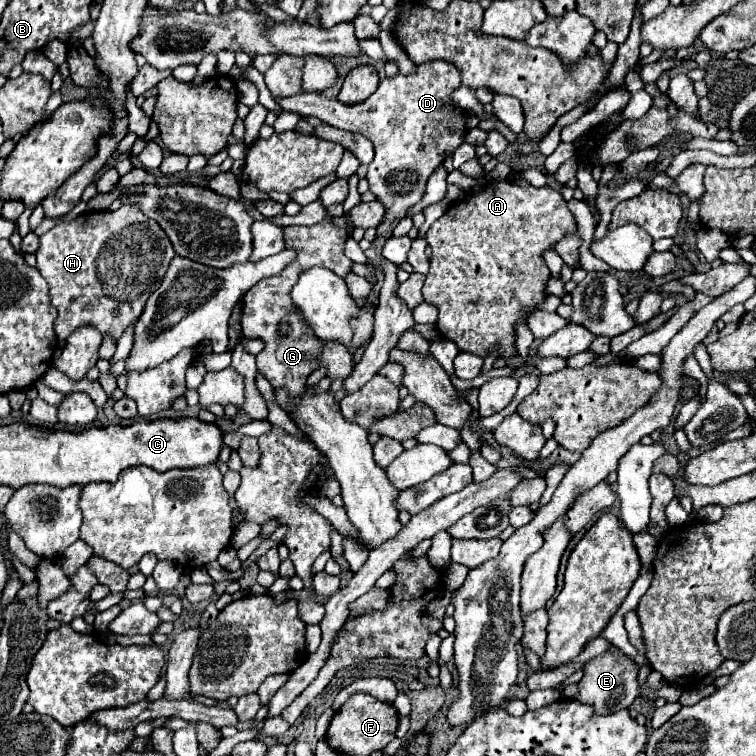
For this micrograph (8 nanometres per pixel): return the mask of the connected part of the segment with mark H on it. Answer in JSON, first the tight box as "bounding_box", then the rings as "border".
{"bounding_box":[36,204,176,340],"border":[[[122,204],[116,212],[84,212],[70,222],[56,224],[40,238],[40,250],[36,252],[36,258],[40,274],[50,286],[52,304],[58,310],[58,318],[54,322],[58,340],[66,340],[76,328],[88,324],[96,326],[104,336],[112,334],[114,338],[120,338],[124,328],[142,314],[146,300],[160,286],[174,256],[176,252],[166,232],[156,224],[156,220],[144,216],[134,204]]]}

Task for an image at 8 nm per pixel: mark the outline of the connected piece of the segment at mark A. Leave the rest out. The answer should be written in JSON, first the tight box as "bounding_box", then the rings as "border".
{"bounding_box":[422,180,576,358],"border":[[[502,180],[502,182],[488,182],[484,186],[482,192],[478,194],[466,194],[460,202],[454,202],[450,204],[450,208],[446,210],[446,214],[442,218],[438,218],[430,230],[426,232],[426,242],[428,246],[432,248],[432,256],[430,256],[430,272],[426,274],[426,282],[424,282],[424,288],[422,288],[422,294],[424,294],[424,300],[434,304],[438,308],[438,320],[436,320],[436,330],[440,332],[442,338],[446,340],[452,340],[460,350],[464,352],[474,352],[478,356],[486,356],[486,352],[496,346],[500,350],[500,356],[502,358],[512,358],[516,356],[516,330],[514,330],[514,324],[518,318],[524,318],[534,312],[534,306],[540,304],[544,300],[544,288],[546,288],[546,282],[550,278],[550,270],[548,266],[544,264],[542,260],[542,252],[550,246],[554,246],[560,238],[564,238],[566,234],[570,232],[576,232],[576,220],[572,216],[572,212],[568,210],[566,206],[566,200],[560,196],[560,192],[544,186],[544,188],[534,188],[530,186],[526,180],[522,182],[508,182],[508,180]]]}

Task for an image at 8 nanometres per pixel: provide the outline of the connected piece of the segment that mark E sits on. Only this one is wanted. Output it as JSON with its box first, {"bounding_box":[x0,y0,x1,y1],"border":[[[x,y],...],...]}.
{"bounding_box":[574,648,640,716],"border":[[[612,648],[612,652],[606,652],[584,666],[584,676],[578,682],[578,694],[574,696],[574,700],[592,706],[596,714],[604,716],[618,710],[626,710],[640,696],[640,686],[636,676],[638,676],[636,664],[630,658],[626,658],[618,648]]]}

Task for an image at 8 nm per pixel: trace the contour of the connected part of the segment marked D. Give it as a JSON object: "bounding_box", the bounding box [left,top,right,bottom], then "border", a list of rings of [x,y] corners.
{"bounding_box":[276,60,466,236],"border":[[[434,60],[418,64],[408,76],[396,74],[384,78],[378,90],[358,104],[342,104],[336,98],[322,94],[288,96],[276,100],[280,110],[296,112],[300,116],[316,116],[318,120],[366,136],[374,144],[374,160],[368,164],[370,190],[386,206],[386,220],[378,226],[378,236],[392,234],[398,220],[402,220],[410,206],[422,196],[428,178],[444,164],[444,160],[464,142],[466,112],[452,100],[452,92],[460,86],[460,72],[452,62]]]}

